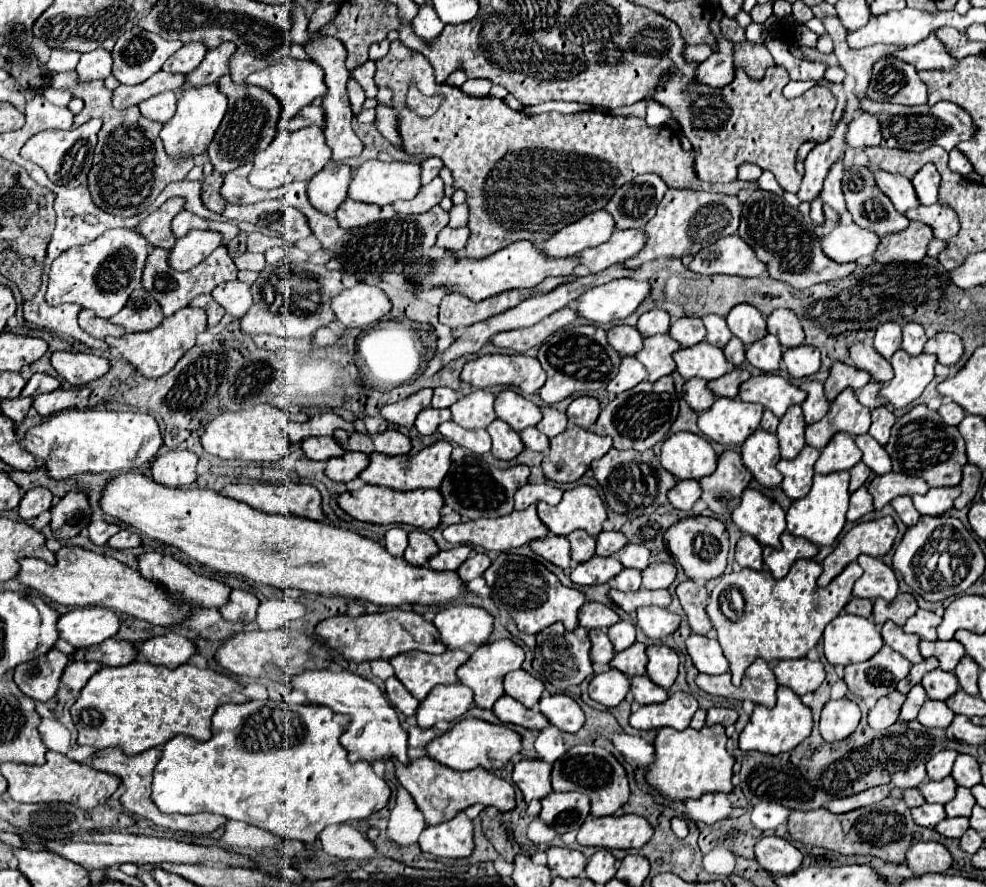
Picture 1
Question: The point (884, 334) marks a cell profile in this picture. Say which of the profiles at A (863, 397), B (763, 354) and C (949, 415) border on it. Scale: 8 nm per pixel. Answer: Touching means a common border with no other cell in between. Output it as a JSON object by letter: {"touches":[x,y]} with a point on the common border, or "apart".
{"A":"apart","B":"apart","C":"apart"}

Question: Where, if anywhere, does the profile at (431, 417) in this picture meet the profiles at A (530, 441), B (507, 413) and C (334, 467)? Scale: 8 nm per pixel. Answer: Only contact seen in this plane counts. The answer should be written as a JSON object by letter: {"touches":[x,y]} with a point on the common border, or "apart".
{"A":"apart","B":"apart","C":"apart"}

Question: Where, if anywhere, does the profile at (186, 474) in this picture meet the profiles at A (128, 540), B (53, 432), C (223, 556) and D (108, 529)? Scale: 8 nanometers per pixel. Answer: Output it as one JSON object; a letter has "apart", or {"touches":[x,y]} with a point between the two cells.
{"A":"apart","B":{"touches":[155,456]},"C":{"touches":[167,485]},"D":"apart"}

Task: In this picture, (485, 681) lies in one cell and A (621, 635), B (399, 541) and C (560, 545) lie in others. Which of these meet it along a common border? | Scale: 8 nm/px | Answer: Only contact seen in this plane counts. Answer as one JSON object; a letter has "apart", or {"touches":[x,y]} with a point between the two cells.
{"A":"apart","B":"apart","C":"apart"}

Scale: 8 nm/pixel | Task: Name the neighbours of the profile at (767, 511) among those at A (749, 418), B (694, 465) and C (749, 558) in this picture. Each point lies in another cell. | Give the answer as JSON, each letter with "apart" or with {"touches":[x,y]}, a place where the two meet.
{"A":"apart","B":"apart","C":{"touches":[754,538]}}

